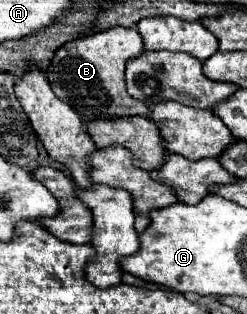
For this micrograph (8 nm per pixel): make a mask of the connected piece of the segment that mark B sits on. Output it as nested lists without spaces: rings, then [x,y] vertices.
[[[115,26],[109,30],[93,32],[87,38],[67,42],[55,52],[47,68],[47,80],[55,96],[69,104],[83,120],[149,116],[151,110],[147,104],[131,98],[125,88],[125,64],[143,52],[143,38],[137,28]]]

